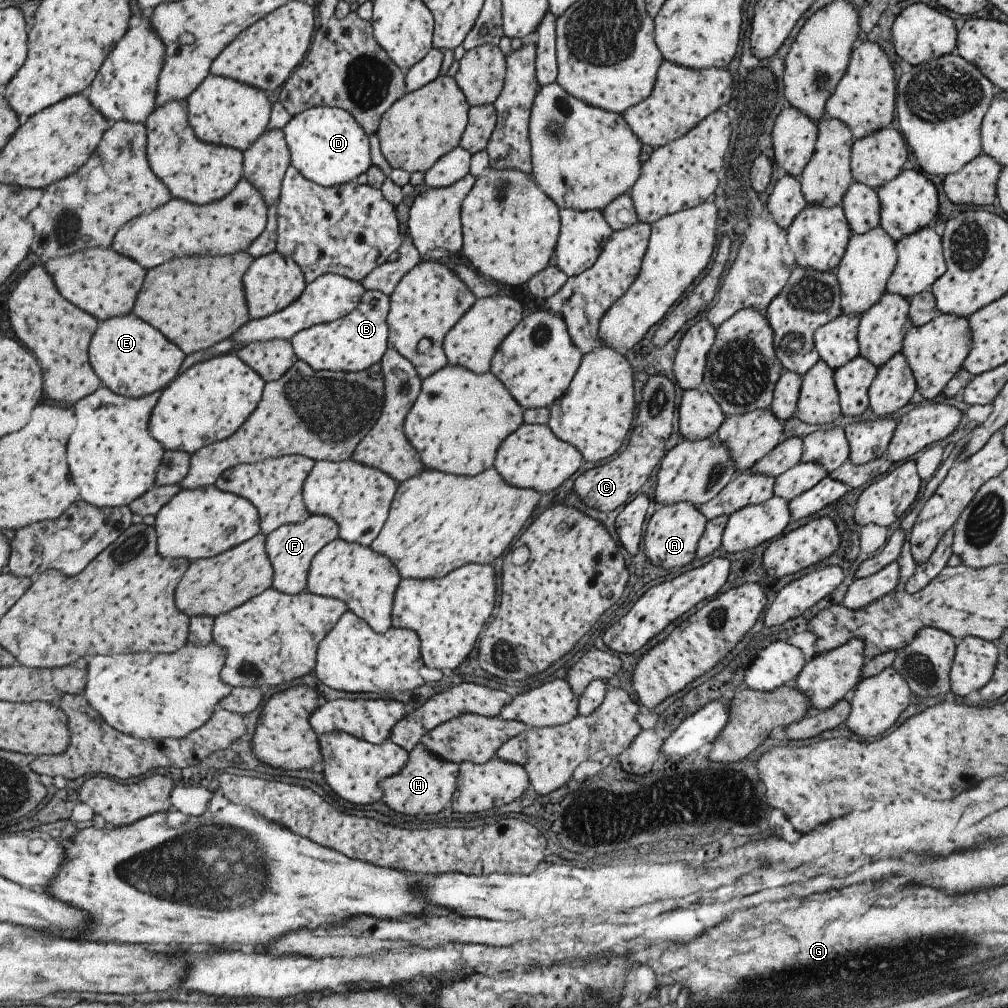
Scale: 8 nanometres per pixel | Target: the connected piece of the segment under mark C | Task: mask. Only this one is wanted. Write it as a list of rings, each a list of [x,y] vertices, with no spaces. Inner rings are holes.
[[[654,376],[646,382],[642,390],[642,402],[639,404],[630,440],[626,448],[618,454],[618,458],[585,471],[574,482],[574,492],[591,509],[612,512],[618,506],[629,503],[636,496],[636,492],[648,482],[652,470],[659,465],[672,444],[682,441],[682,436],[678,436],[678,424],[674,424],[678,412],[676,386],[666,376]]]

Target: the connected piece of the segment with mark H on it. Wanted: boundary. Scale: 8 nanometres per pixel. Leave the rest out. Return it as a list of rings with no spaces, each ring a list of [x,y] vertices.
[[[421,742],[410,752],[407,763],[400,772],[380,782],[382,802],[402,814],[438,814],[450,805],[459,773],[459,763],[453,763],[432,754]]]

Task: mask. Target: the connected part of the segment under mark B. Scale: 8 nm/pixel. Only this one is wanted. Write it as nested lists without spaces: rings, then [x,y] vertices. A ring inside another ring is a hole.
[[[367,290],[356,308],[346,316],[329,323],[311,326],[292,337],[294,352],[316,372],[360,372],[380,363],[389,347],[387,314],[390,297],[380,290]]]

